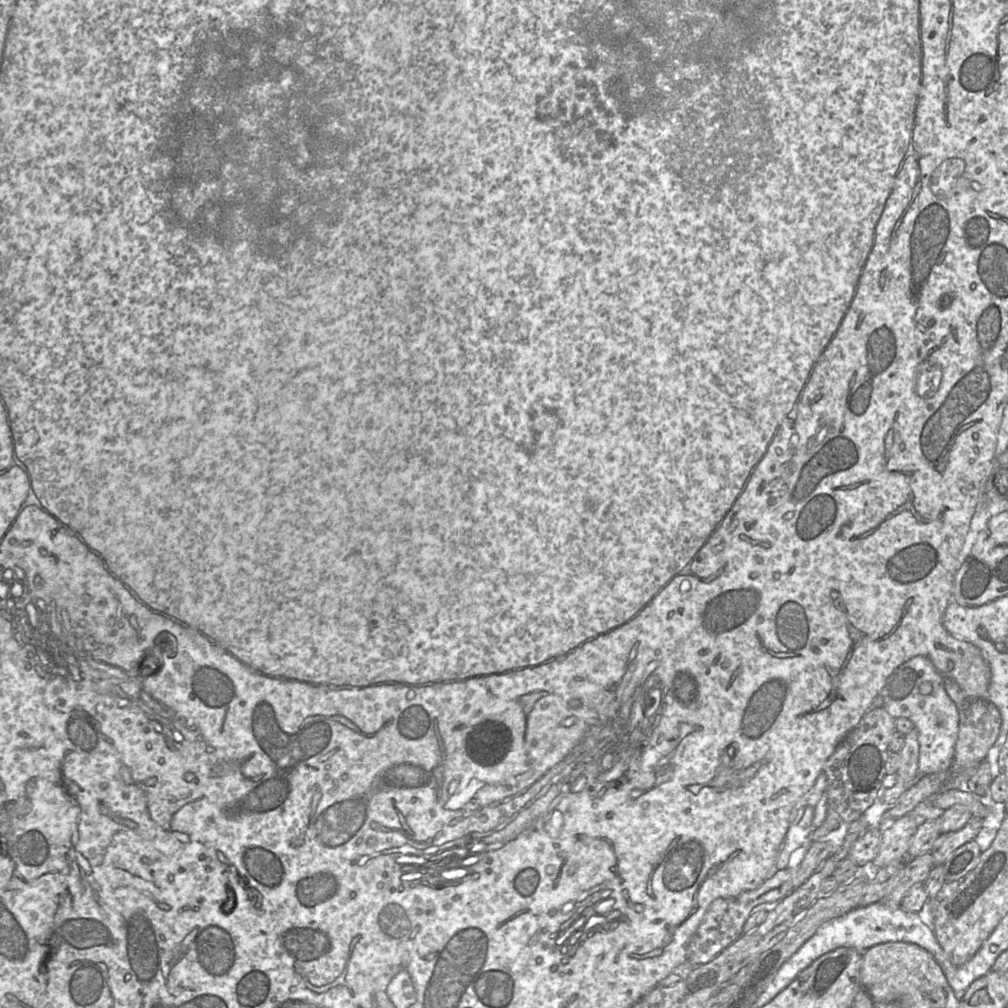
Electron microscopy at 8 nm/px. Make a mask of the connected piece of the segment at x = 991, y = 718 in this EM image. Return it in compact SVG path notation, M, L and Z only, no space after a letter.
M945 678L944 686L959 713L959 732L955 744L952 771L977 767L980 762L986 760L990 754L990 749L998 738L1002 725L1000 711L987 699L977 699L967 696L952 679Z

